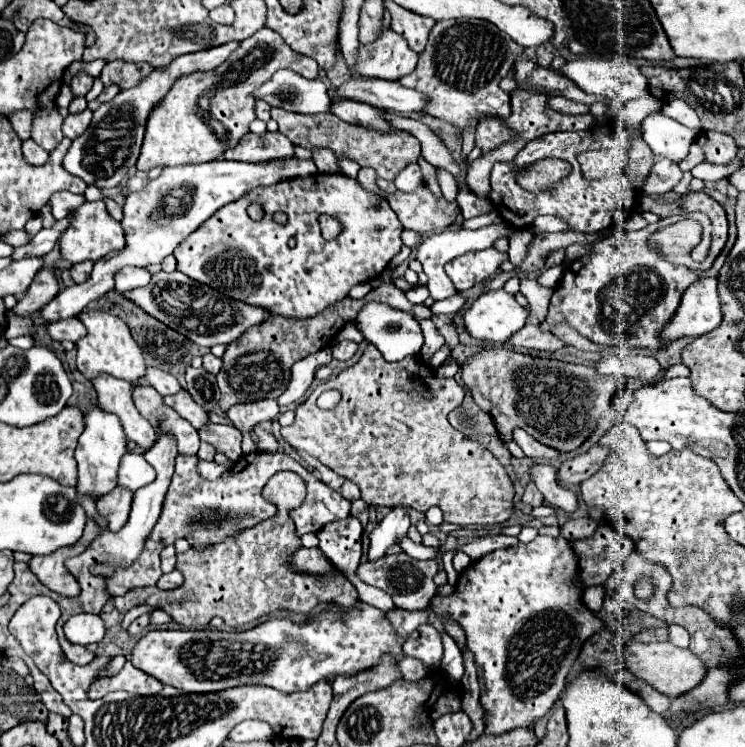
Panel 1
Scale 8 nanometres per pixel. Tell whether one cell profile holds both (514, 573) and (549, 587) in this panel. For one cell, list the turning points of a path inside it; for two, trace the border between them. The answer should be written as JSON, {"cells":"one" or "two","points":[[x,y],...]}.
{"cells":"one","points":[[533,580]]}

